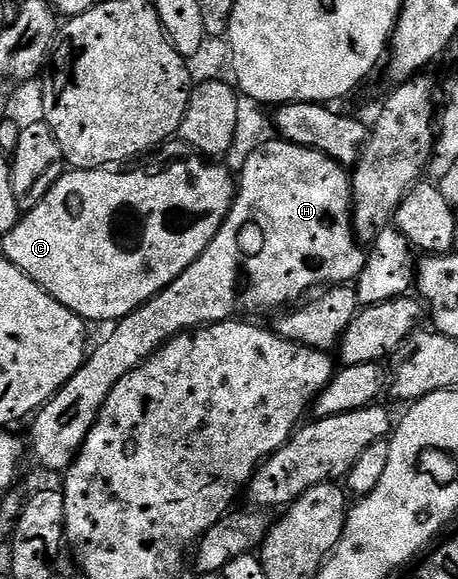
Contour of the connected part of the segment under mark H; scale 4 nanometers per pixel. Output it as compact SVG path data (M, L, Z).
M272 140L265 143L263 147L257 148L257 150L249 156L249 160L246 160L243 170L238 172L237 189L235 198L231 201L231 211L229 211L227 218L221 224L217 236L213 236L209 248L205 248L205 252L201 252L201 256L198 260L189 268L185 268L185 272L181 272L181 276L177 276L177 280L173 280L169 283L160 294L150 298L144 306L138 306L129 316L120 318L118 322L114 323L112 330L115 331L113 331L96 350L94 347L94 349L88 353L83 367L77 371L57 393L55 393L54 398L52 398L50 402L39 407L33 418L35 423L31 426L31 450L35 453L36 460L47 470L59 470L58 472L66 471L67 467L70 466L78 456L80 448L83 447L83 441L89 436L89 432L93 428L93 424L99 415L99 410L105 404L109 392L113 392L115 385L119 383L126 374L133 372L140 364L147 361L152 354L156 354L169 339L176 338L179 334L194 332L201 326L210 326L213 322L230 322L236 316L259 314L262 310L275 310L274 312L279 312L284 308L290 307L292 304L298 303L300 300L306 299L308 295L318 291L320 288L330 288L340 284L354 283L355 279L359 277L359 273L366 259L367 256L364 247L357 241L355 231L351 228L351 179L348 171L340 166L339 163L334 162L332 158L327 158L316 150L310 150L304 146L298 146L292 142L285 142L282 140Z

